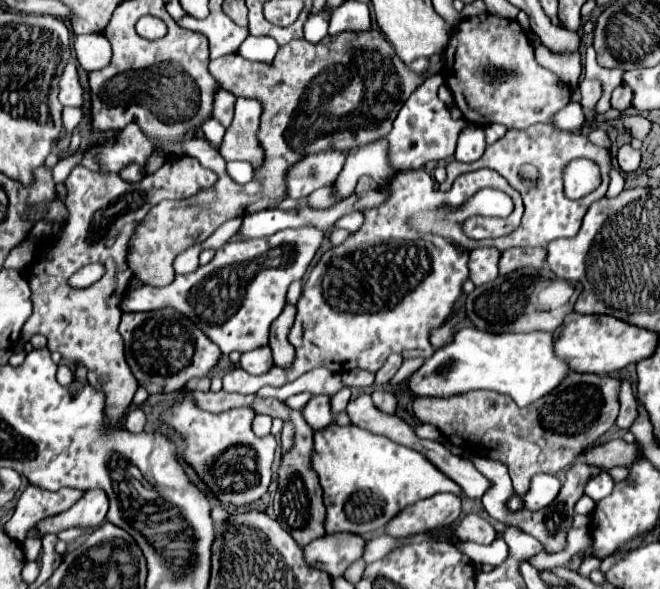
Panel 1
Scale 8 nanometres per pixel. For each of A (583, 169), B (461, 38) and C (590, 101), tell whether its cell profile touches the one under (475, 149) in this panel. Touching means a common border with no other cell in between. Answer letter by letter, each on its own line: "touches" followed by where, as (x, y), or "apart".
A: apart
B: touches (476, 124)
C: apart

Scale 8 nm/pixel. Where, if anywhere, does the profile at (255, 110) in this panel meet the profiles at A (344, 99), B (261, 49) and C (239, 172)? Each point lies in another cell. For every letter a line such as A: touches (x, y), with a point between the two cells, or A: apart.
A: touches (258, 126)
B: apart
C: touches (242, 160)

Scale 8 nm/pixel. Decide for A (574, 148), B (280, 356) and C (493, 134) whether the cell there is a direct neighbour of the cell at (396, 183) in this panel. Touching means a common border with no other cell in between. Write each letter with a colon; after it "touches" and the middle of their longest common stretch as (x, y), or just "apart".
A: touches (510, 186)
B: touches (292, 358)
C: apart

